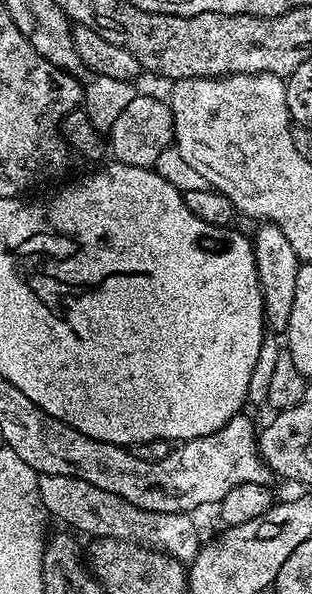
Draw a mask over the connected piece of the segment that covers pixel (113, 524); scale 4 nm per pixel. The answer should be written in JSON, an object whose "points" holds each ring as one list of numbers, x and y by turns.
{"points":[[41,475,38,479,40,499,47,514,58,521,63,521,75,534,87,533,87,538,101,539,111,537,121,541,135,541,157,553,166,553,169,557,183,563,193,561,198,554,200,540,198,529,194,526,195,518,188,513,161,513,144,511,112,491,103,491,101,487,92,487,84,479,72,479,68,475]]}

